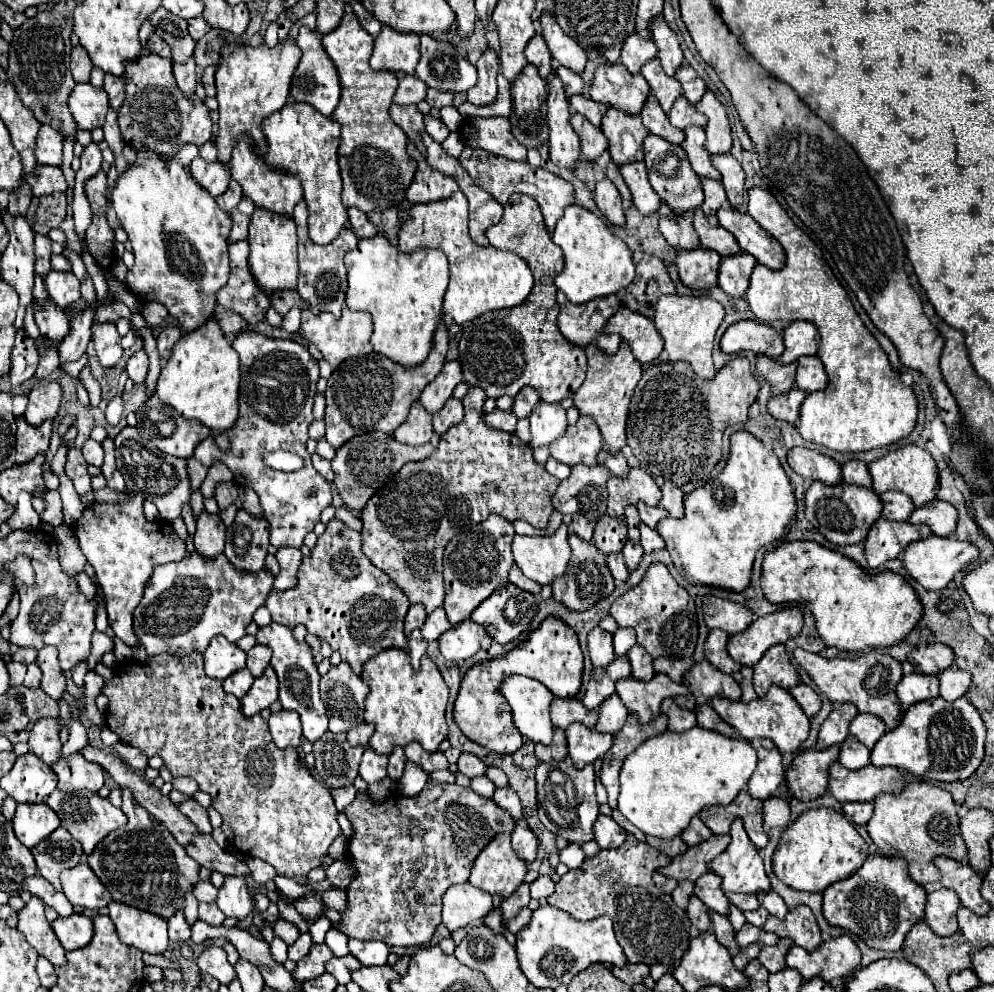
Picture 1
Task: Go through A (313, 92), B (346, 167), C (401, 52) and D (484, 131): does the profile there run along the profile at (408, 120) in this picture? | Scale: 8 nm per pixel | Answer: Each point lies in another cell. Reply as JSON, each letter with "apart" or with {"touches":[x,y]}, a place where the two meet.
{"A":"apart","B":{"touches":[396,123]},"C":"apart","D":"apart"}

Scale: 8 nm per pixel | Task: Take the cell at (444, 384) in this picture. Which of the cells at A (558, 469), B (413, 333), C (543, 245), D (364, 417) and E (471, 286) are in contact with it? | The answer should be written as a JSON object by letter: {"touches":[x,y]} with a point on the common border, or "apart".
{"A":"apart","B":"apart","C":{"touches":[461,369]},"D":{"touches":[431,380]},"E":"apart"}

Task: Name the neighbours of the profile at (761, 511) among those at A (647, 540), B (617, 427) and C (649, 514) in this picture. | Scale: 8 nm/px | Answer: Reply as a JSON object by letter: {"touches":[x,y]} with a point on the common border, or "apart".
{"A":{"touches":[661,537]},"B":"apart","C":{"touches":[659,521]}}

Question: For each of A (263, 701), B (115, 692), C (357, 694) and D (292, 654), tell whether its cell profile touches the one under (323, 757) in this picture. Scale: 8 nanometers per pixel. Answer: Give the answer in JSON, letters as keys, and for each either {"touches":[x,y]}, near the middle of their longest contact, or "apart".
{"A":"apart","B":{"touches":[320,780]},"C":{"touches":[337,733]},"D":{"touches":[322,737]}}

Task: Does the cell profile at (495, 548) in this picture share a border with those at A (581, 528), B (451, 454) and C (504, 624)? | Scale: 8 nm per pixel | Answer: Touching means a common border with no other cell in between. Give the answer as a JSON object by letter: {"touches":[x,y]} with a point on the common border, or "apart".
{"A":"apart","B":{"touches":[453,538]},"C":{"touches":[486,599]}}

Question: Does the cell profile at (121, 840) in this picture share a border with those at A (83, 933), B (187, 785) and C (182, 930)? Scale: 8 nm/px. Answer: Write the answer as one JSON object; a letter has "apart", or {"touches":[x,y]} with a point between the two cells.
{"A":"apart","B":"apart","C":{"touches":[175,914]}}

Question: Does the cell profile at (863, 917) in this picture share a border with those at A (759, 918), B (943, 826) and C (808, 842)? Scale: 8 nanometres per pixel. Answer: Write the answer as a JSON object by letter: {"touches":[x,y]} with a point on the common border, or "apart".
{"A":"apart","B":{"touches":[906,868]},"C":{"touches":[846,877]}}

